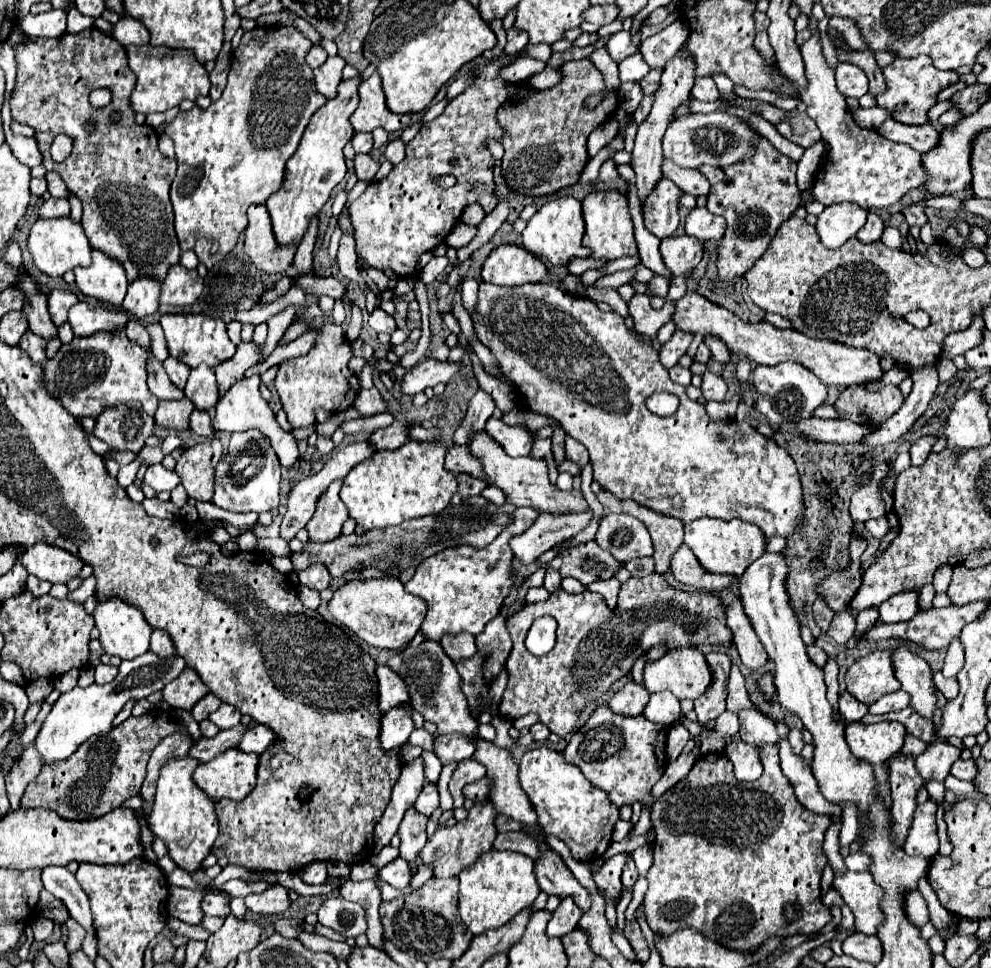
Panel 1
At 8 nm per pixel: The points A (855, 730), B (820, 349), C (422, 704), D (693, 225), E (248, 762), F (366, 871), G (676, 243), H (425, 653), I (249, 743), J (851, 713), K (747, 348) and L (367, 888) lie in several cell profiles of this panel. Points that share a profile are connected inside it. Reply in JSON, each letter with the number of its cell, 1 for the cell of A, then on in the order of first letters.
{"A":1,"B":2,"C":3,"D":4,"E":5,"F":6,"G":7,"H":3,"I":8,"J":9,"K":2,"L":10}

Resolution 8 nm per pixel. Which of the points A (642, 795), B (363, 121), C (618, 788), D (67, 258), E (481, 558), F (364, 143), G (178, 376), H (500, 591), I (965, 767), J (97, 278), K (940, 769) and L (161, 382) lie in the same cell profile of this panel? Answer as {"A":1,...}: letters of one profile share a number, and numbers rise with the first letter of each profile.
{"A":1,"B":2,"C":1,"D":3,"E":4,"F":5,"G":6,"H":4,"I":7,"J":8,"K":9,"L":10}

